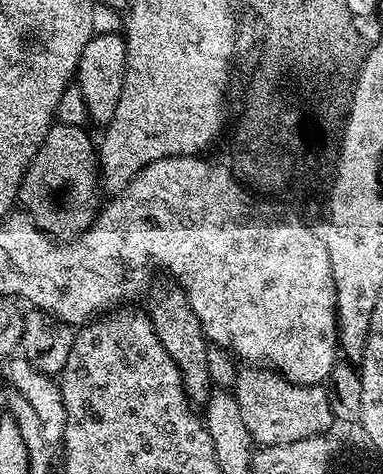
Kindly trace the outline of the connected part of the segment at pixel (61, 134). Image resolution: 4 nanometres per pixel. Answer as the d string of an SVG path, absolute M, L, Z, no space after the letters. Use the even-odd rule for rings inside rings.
M56 124L49 130L34 160L28 165L18 199L36 227L57 240L77 238L83 230L89 230L102 206L102 190L98 185L98 150L94 138L92 142L83 125L73 125Z

